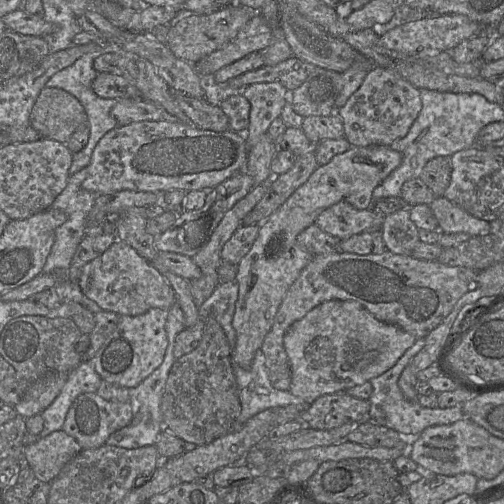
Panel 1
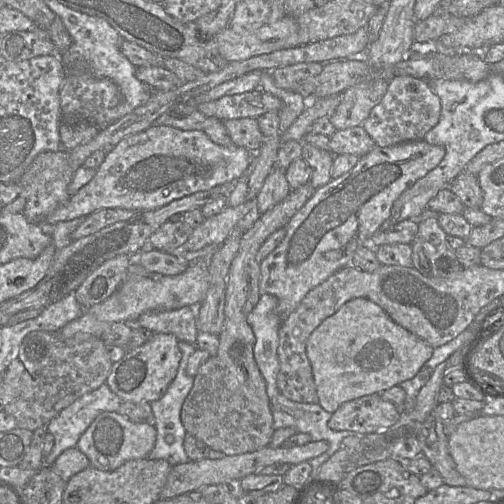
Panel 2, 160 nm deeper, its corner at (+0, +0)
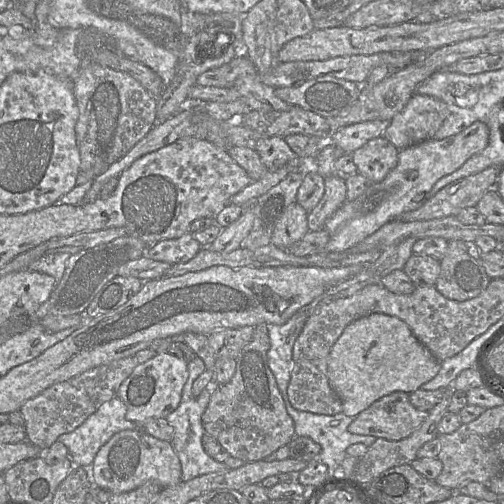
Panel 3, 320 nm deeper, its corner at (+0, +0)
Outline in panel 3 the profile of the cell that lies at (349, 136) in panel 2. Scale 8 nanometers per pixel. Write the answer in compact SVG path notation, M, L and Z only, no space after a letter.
M377 137L351 153L351 157L368 182L380 182L398 163L399 149L386 138Z

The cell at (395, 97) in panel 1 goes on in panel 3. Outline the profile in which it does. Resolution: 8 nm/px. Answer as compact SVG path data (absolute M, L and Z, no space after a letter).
M415 92L403 110L388 122L383 137L401 150L433 138L446 116L441 100Z

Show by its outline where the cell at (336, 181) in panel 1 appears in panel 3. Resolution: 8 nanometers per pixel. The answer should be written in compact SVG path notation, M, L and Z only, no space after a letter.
M475 122L456 135L441 140L431 138L399 150L396 167L382 181L369 182L359 197L346 200L325 222L324 229L329 232L330 240L324 253L349 251L387 223L425 204L435 183L484 150L488 140L488 126Z

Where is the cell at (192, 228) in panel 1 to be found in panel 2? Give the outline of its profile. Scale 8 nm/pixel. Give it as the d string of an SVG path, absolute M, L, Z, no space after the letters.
M255 199L234 207L228 205L220 213L205 218L200 226L193 228L181 252L196 251L212 244L220 245L251 209L259 212Z

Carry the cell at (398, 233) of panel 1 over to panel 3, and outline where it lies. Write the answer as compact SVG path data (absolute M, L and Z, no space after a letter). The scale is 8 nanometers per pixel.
M447 240L448 250L440 259L440 274L434 287L446 298L466 301L486 290L491 278L480 259L471 257L457 246L457 240Z

